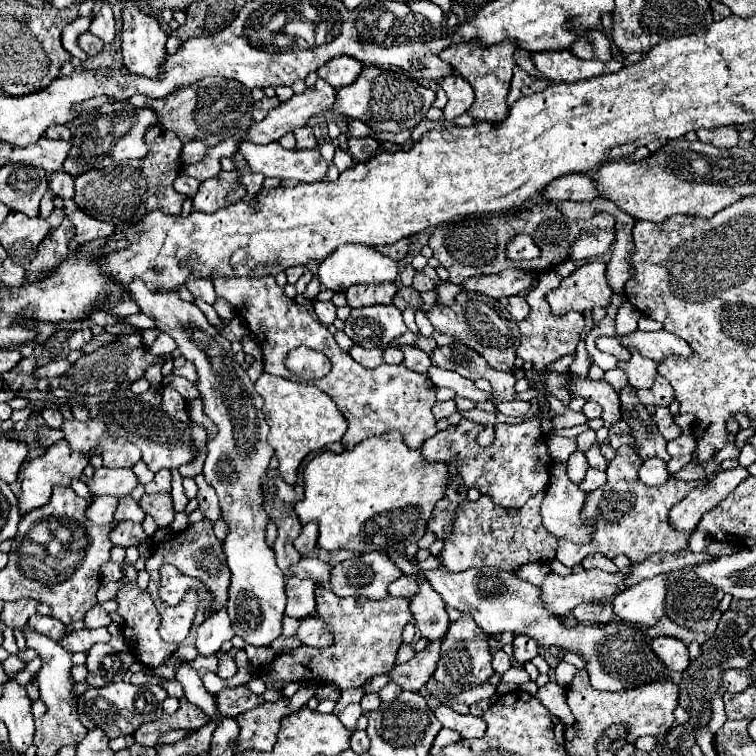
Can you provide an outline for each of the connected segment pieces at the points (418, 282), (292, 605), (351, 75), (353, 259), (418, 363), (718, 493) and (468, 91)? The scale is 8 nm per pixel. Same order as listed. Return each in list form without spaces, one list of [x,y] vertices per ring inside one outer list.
[[[416,271],[412,287],[414,287],[414,289],[418,289],[418,291],[434,291],[434,289],[436,289],[436,281],[432,281],[428,275],[424,275],[424,273]]]
[[[286,579],[286,615],[294,619],[304,619],[316,611],[316,599],[314,599],[314,587],[316,583],[312,579]]]
[[[344,55],[344,57],[338,57],[338,59],[330,59],[316,73],[328,85],[332,85],[334,89],[338,89],[338,87],[352,85],[358,79],[360,71],[362,71],[362,63]]]
[[[350,243],[350,245],[338,247],[322,261],[320,271],[318,271],[320,285],[326,289],[332,289],[332,291],[346,291],[348,287],[360,285],[360,283],[376,285],[376,283],[396,281],[396,277],[398,277],[398,263],[394,259],[388,259],[388,257],[380,255],[378,251],[374,251],[372,247],[364,247],[360,243]]]
[[[402,345],[402,351],[404,351],[404,365],[412,371],[418,371],[418,373],[428,373],[430,369],[430,357],[414,347],[414,345]]]
[[[744,467],[720,471],[712,481],[692,489],[684,501],[680,501],[670,509],[670,515],[668,515],[670,525],[678,531],[692,533],[700,517],[712,507],[716,507],[716,503],[720,503],[720,499],[724,499],[732,489],[736,489],[736,485],[746,477],[748,477],[748,469]]]
[[[458,73],[444,77],[440,87],[446,91],[446,97],[448,97],[448,103],[442,109],[446,121],[454,121],[458,115],[466,113],[474,103],[474,89]]]

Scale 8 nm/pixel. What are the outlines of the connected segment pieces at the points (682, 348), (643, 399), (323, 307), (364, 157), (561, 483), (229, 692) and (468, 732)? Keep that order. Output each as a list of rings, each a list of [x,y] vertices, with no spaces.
[[[632,331],[628,335],[618,337],[618,341],[624,347],[634,347],[640,355],[652,359],[652,361],[662,361],[668,355],[682,355],[688,357],[692,353],[692,349],[688,347],[688,343],[684,339],[680,339],[678,335],[672,335],[668,331],[654,331],[654,333],[646,333],[646,331]]]
[[[656,377],[654,385],[650,389],[640,389],[638,391],[638,399],[642,405],[656,405],[656,407],[668,407],[672,401],[674,401],[674,395],[672,395],[672,385],[662,379],[662,377]]]
[[[314,301],[314,313],[318,315],[320,323],[330,325],[336,319],[336,307],[332,301]]]
[[[350,137],[348,139],[348,147],[352,157],[360,163],[360,161],[368,161],[370,157],[374,157],[378,153],[378,141],[376,139],[358,139],[358,137]]]
[[[554,463],[550,469],[550,483],[546,489],[546,497],[542,501],[544,527],[556,539],[568,539],[572,543],[590,543],[592,535],[596,533],[596,521],[594,519],[582,519],[584,503],[586,503],[586,493],[576,483],[572,483],[568,479],[566,463]]]
[[[242,683],[238,687],[224,687],[216,697],[218,697],[220,713],[228,715],[228,717],[236,717],[236,715],[264,703],[264,699],[260,695],[252,693],[246,683]]]
[[[440,705],[434,711],[434,715],[444,727],[460,733],[462,739],[484,737],[484,733],[486,733],[486,721],[484,719],[474,717],[474,715],[460,715],[454,709],[450,709],[448,705]]]

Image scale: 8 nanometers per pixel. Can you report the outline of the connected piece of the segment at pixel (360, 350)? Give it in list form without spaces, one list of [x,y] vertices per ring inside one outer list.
[[[354,345],[348,353],[354,361],[358,361],[360,365],[364,365],[368,369],[374,369],[382,363],[382,349],[364,349],[364,347]]]

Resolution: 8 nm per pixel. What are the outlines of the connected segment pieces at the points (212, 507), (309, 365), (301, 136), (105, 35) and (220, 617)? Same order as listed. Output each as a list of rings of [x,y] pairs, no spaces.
[[[202,475],[194,477],[196,485],[198,485],[198,503],[200,503],[200,511],[204,513],[204,517],[208,517],[210,521],[216,521],[222,517],[222,511],[218,507],[218,499],[216,499],[216,491],[204,481]]]
[[[296,347],[286,357],[286,367],[300,379],[322,379],[330,373],[330,361],[324,353],[316,353],[308,347]]]
[[[304,125],[304,127],[296,129],[294,135],[296,135],[296,149],[312,149],[312,147],[318,145],[316,137],[314,137],[314,131],[312,131],[310,125]]]
[[[102,1],[102,9],[92,17],[92,25],[90,25],[88,31],[92,35],[100,37],[104,43],[112,43],[114,41],[116,23],[114,23],[114,15],[112,15],[112,9],[110,9],[108,1]]]
[[[224,609],[216,611],[214,615],[206,617],[206,621],[198,627],[198,635],[196,635],[196,649],[198,655],[208,657],[220,651],[222,643],[232,639],[232,623],[228,619],[228,613]]]

